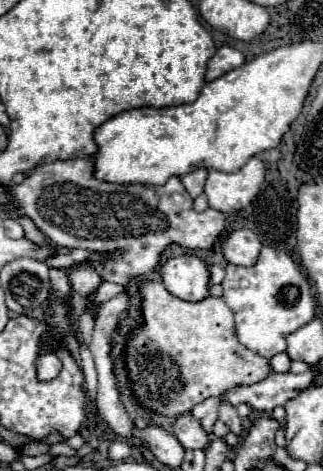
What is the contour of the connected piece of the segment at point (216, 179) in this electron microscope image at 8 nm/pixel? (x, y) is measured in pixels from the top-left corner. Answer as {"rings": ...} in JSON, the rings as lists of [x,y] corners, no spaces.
{"rings":[[[258,156],[250,158],[234,174],[210,170],[204,186],[210,208],[218,212],[238,212],[246,208],[264,184],[264,170],[264,162]]]}

